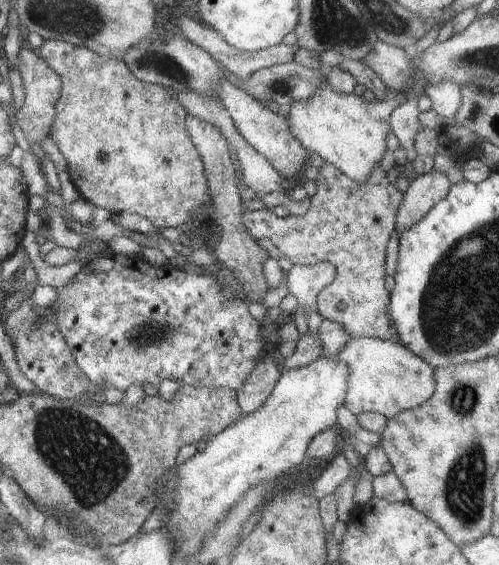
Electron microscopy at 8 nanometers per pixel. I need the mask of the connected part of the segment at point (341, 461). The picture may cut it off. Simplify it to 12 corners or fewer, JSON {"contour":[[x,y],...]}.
{"contour":[[337,452],[311,485],[317,500],[332,494],[349,476],[351,464]]}

